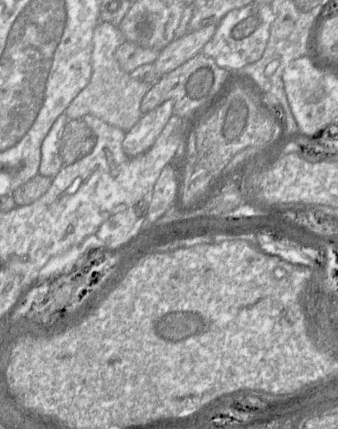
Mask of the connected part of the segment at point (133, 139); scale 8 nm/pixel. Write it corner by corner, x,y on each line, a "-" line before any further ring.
167,100
142,115
140,120
126,132
122,146
128,156
138,156
148,151
173,115
174,100

